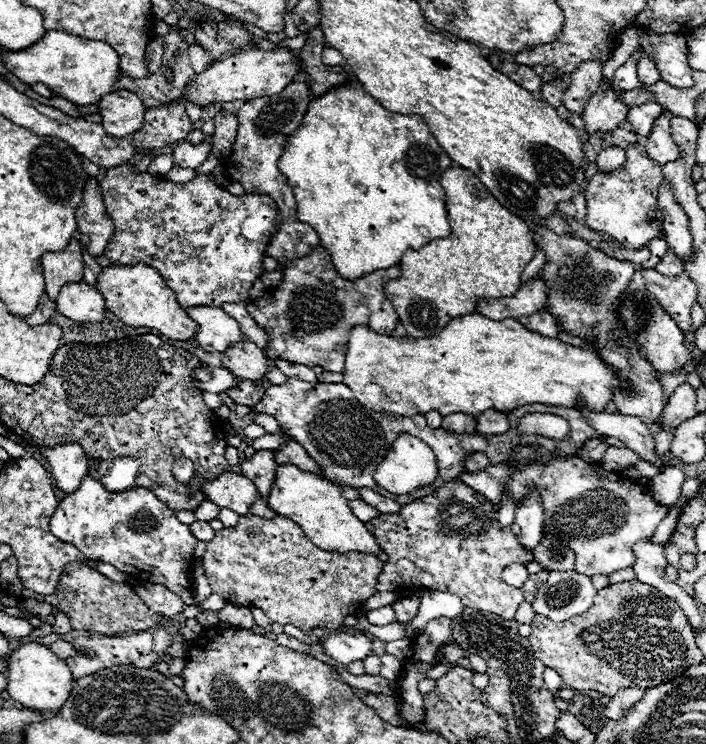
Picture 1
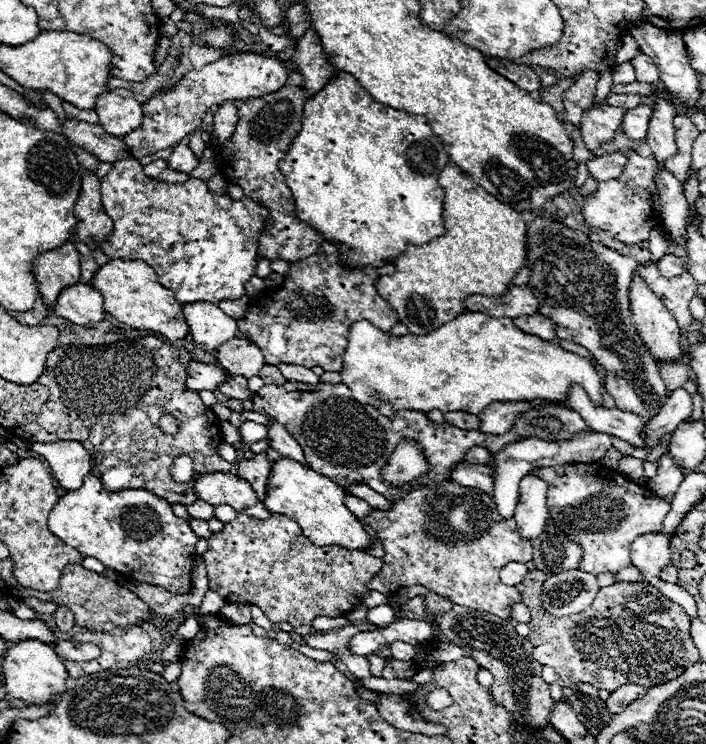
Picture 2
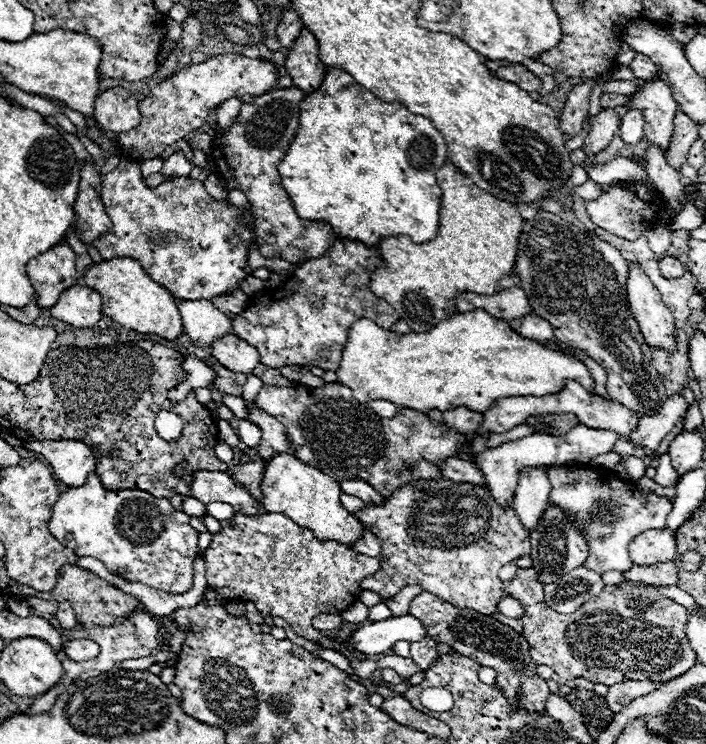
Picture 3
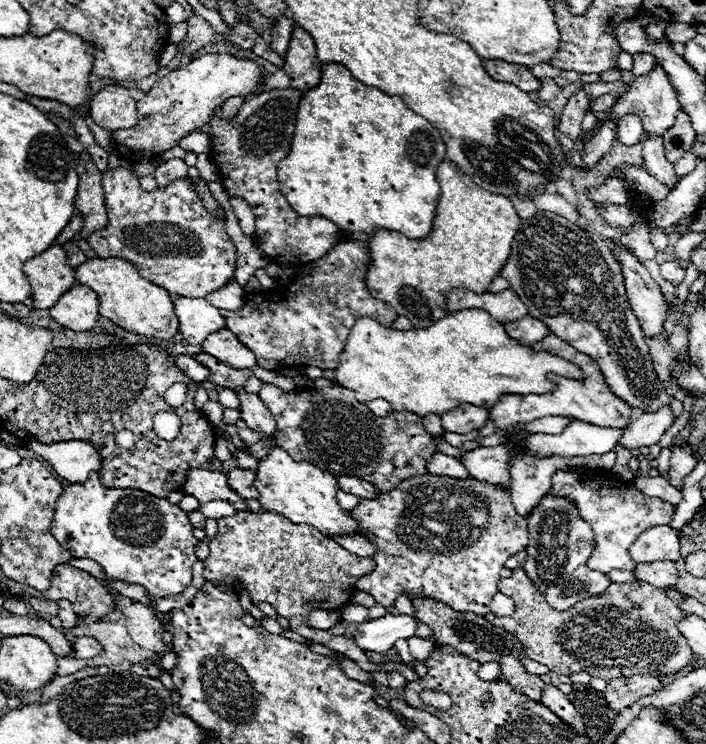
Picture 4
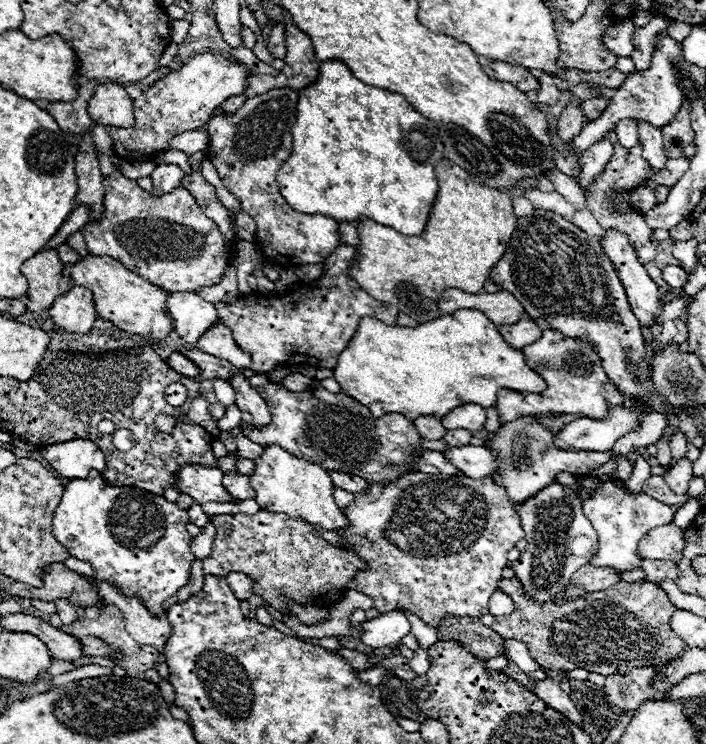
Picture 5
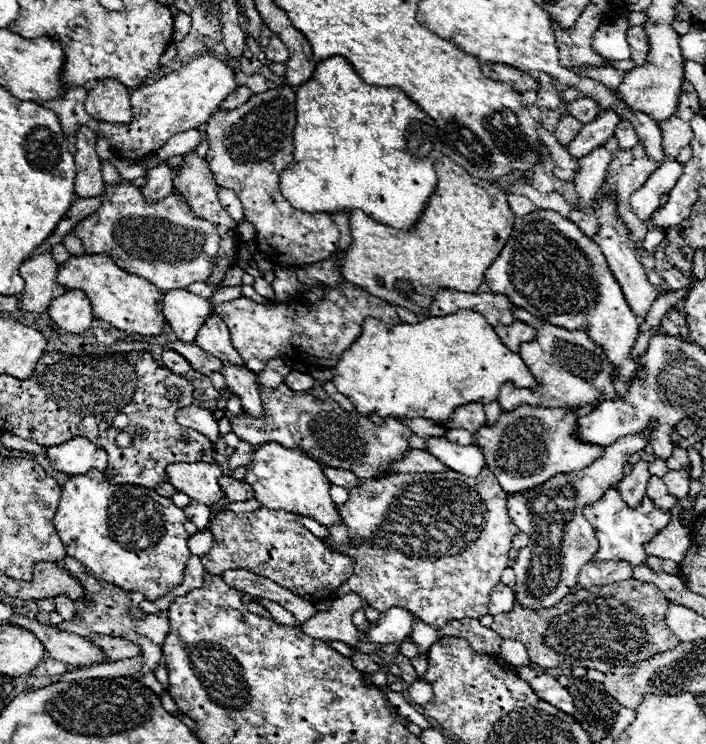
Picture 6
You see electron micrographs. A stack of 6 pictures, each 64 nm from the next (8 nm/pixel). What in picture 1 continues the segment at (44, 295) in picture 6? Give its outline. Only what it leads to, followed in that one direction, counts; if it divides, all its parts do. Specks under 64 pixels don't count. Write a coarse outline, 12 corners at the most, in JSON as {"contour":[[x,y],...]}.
{"contour":[[84,246],[46,252],[40,260],[46,296],[56,300],[68,282],[80,282]]}

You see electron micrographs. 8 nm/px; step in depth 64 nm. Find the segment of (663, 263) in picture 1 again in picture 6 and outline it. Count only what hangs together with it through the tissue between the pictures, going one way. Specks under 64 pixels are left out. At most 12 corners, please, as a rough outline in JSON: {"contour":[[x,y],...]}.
{"contour":[[678,268],[664,270],[662,278],[670,290],[690,286]]}

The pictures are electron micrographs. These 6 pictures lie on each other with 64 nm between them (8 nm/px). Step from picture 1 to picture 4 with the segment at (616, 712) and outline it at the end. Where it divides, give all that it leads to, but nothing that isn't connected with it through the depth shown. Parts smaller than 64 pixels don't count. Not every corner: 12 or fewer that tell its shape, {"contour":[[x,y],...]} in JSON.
{"contour":[[652,676],[608,682],[606,700],[616,712],[642,696],[662,690],[666,682]]}

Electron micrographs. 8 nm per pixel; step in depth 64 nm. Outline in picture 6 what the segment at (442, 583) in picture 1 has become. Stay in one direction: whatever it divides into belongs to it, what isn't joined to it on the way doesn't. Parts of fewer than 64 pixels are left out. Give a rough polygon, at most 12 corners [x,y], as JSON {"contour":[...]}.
{"contour":[[490,470],[362,480],[324,544],[434,628],[488,614],[520,532]]}

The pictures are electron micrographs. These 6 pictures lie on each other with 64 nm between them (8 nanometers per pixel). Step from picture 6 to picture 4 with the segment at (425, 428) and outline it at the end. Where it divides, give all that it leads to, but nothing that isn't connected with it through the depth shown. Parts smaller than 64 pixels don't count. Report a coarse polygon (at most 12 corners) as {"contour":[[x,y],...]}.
{"contour":[[426,414],[422,424],[432,436],[444,432],[438,414]]}

